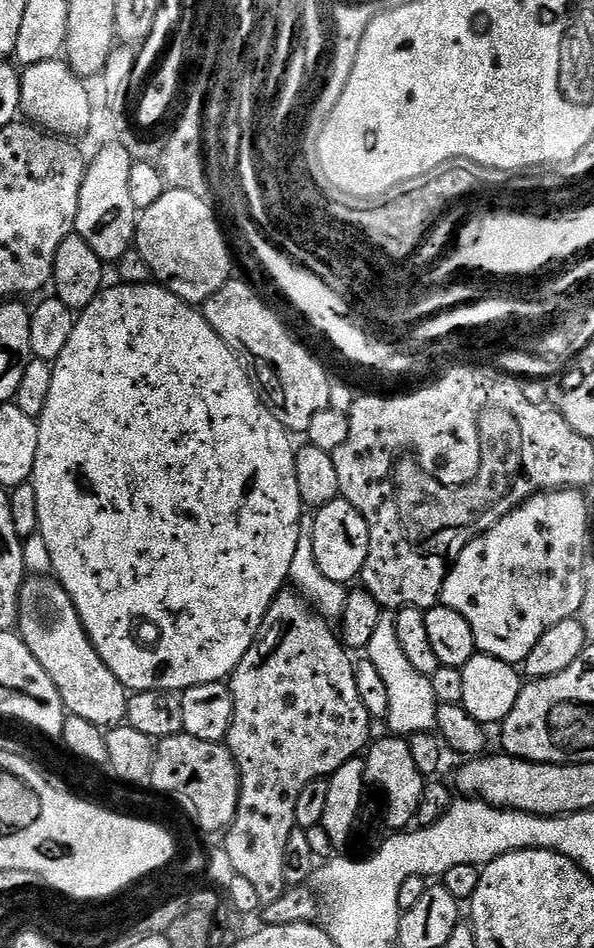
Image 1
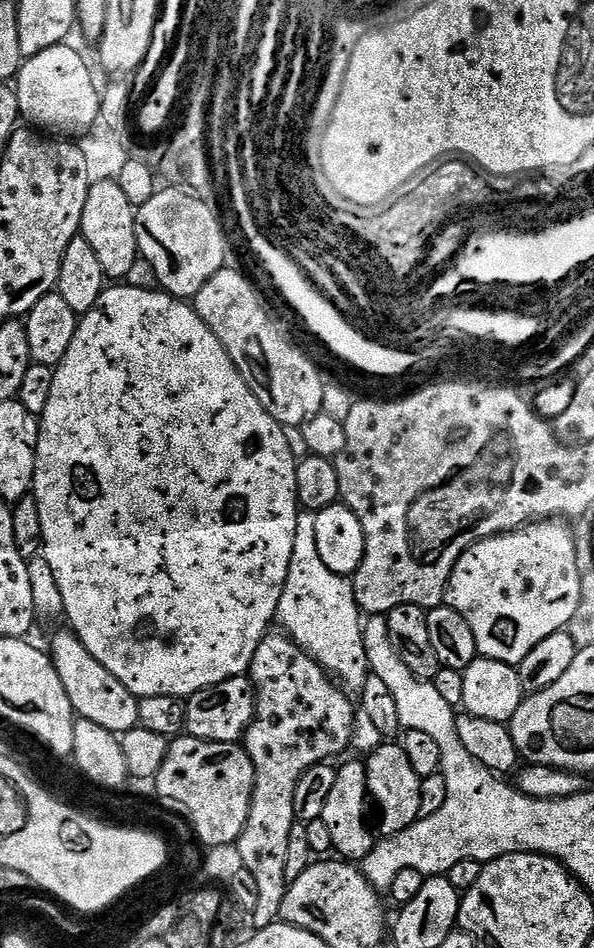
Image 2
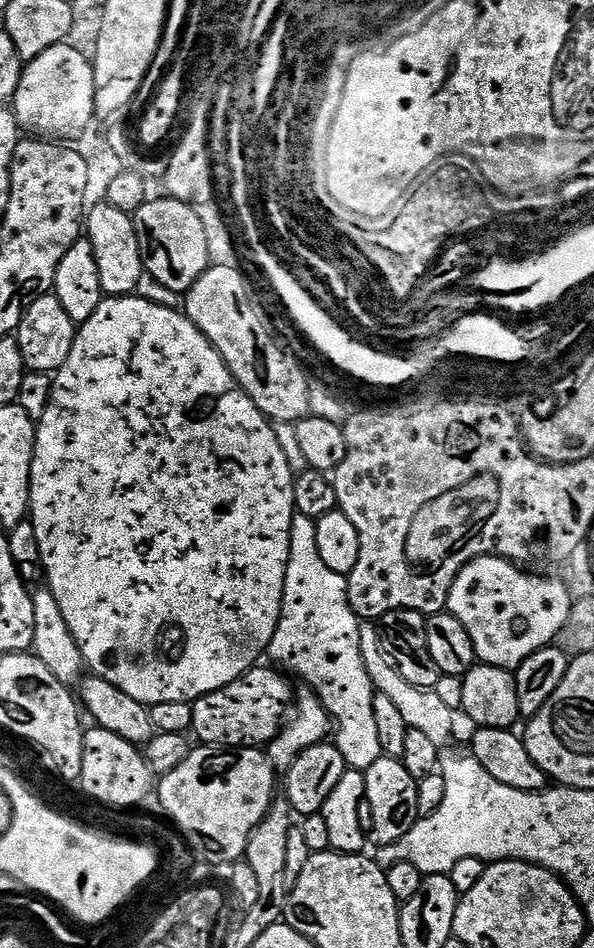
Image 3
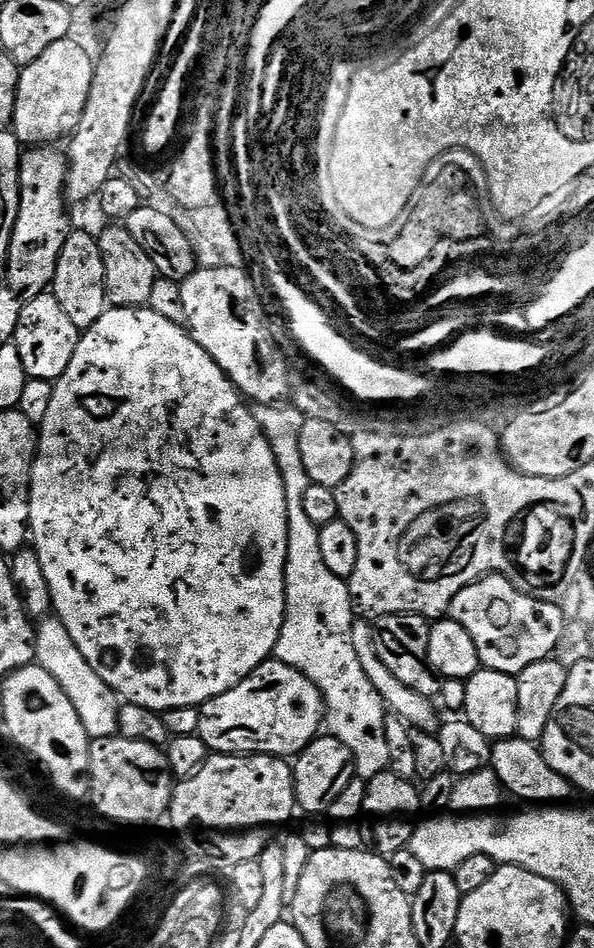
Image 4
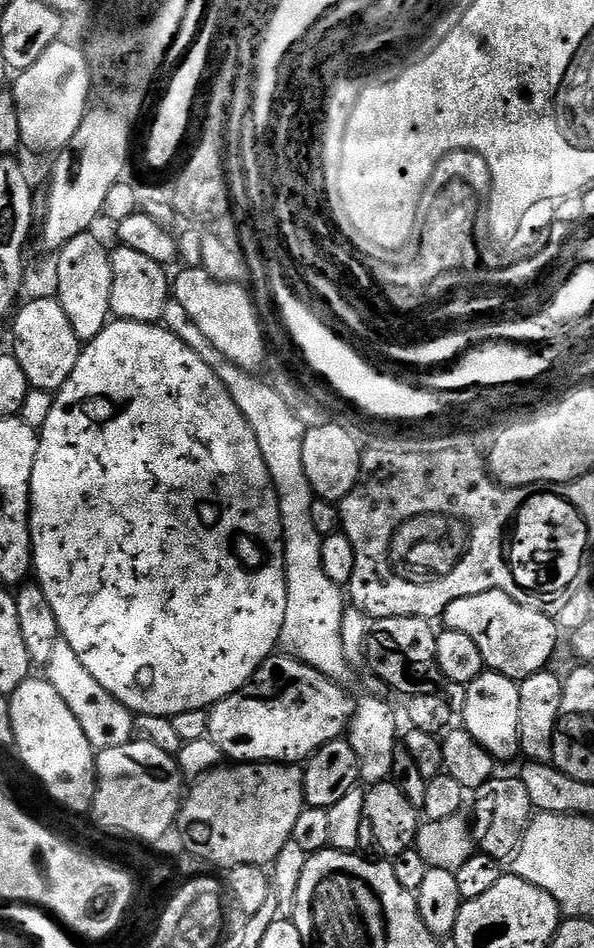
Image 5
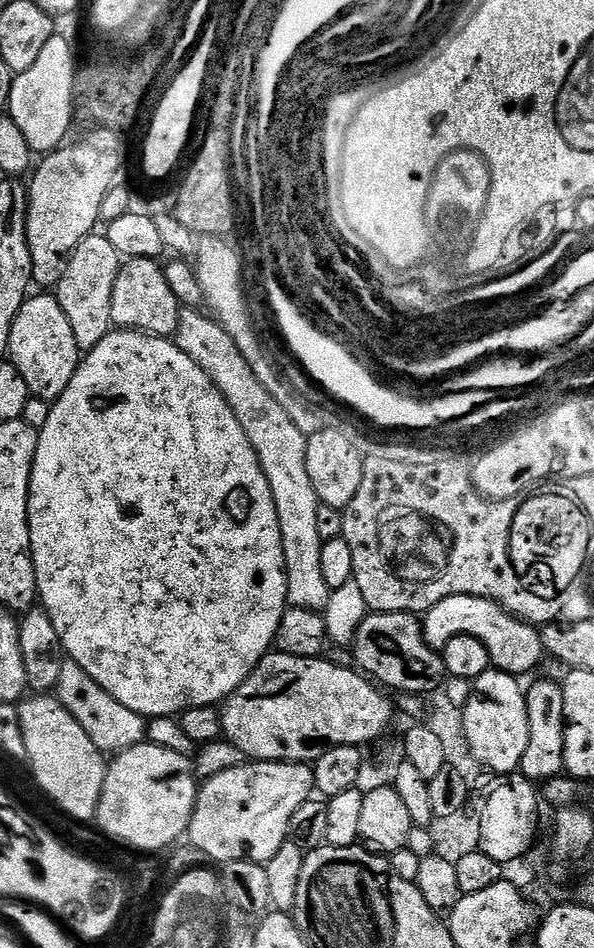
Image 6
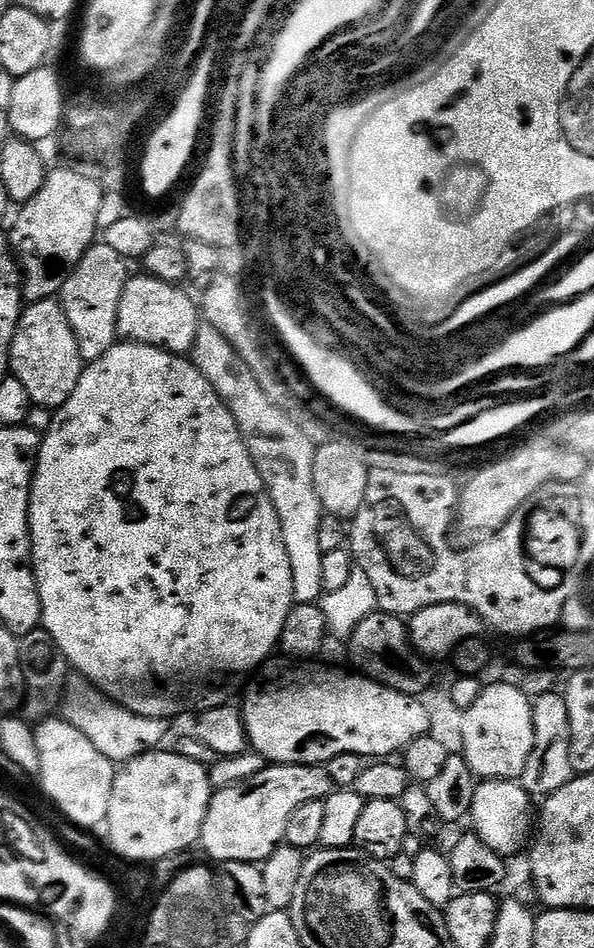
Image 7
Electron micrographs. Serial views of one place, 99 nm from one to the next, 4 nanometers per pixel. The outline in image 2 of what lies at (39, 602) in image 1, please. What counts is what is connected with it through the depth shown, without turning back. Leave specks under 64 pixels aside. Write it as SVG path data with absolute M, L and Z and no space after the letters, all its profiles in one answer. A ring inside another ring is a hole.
M65 630L54 633L50 655L54 670L58 670L58 678L62 678L62 686L66 686L66 698L70 698L72 711L79 719L95 722L97 726L102 726L102 730L110 730L117 734L139 725L140 700L132 696L130 690L126 690L126 686L122 686L122 682L118 682L118 678L114 678L114 674L110 674L110 670L106 670L106 666L102 666L102 662L98 662L94 654L90 654L90 650L86 650L86 646L76 637L75 632Z

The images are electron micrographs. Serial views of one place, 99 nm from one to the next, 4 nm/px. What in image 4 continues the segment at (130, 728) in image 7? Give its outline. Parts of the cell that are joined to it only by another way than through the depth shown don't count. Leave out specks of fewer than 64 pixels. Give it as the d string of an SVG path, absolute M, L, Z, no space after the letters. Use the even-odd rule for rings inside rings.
M55 614L45 616L35 625L35 630L35 663L46 670L46 674L50 674L58 686L62 686L62 694L70 698L74 710L78 710L78 718L82 718L82 726L86 726L88 739L101 740L117 735L120 730L121 697L117 696L113 688L106 686L106 682L98 678L94 666L82 658L82 650L78 650L78 646L74 646L74 638L70 638L70 630L66 630L64 623Z

